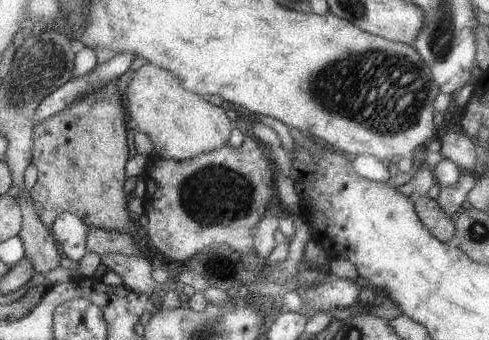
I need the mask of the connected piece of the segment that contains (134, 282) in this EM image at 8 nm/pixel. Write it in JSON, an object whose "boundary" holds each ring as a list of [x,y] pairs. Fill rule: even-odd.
{"boundary":[[[111,253],[101,257],[102,263],[113,272],[116,272],[123,282],[132,289],[138,291],[167,291],[167,284],[156,283],[151,274],[155,265],[145,256]]]}

